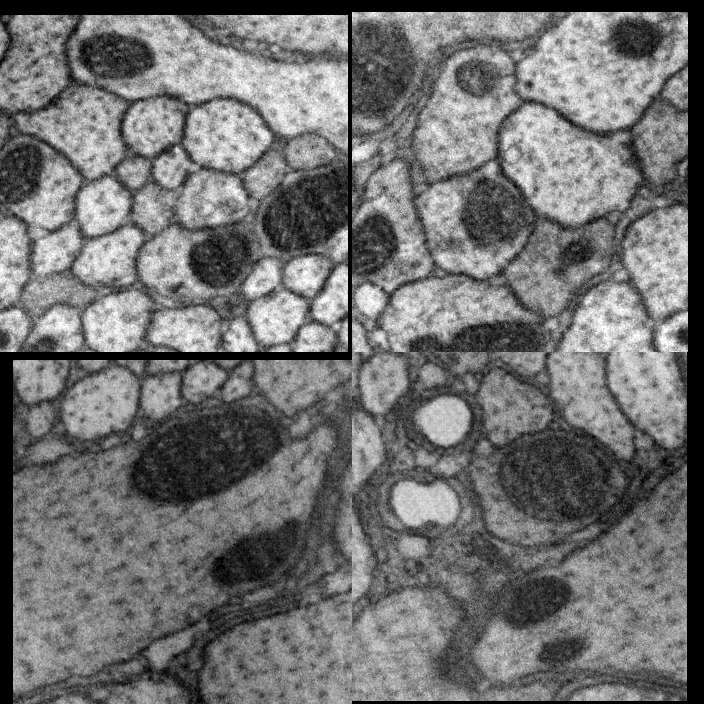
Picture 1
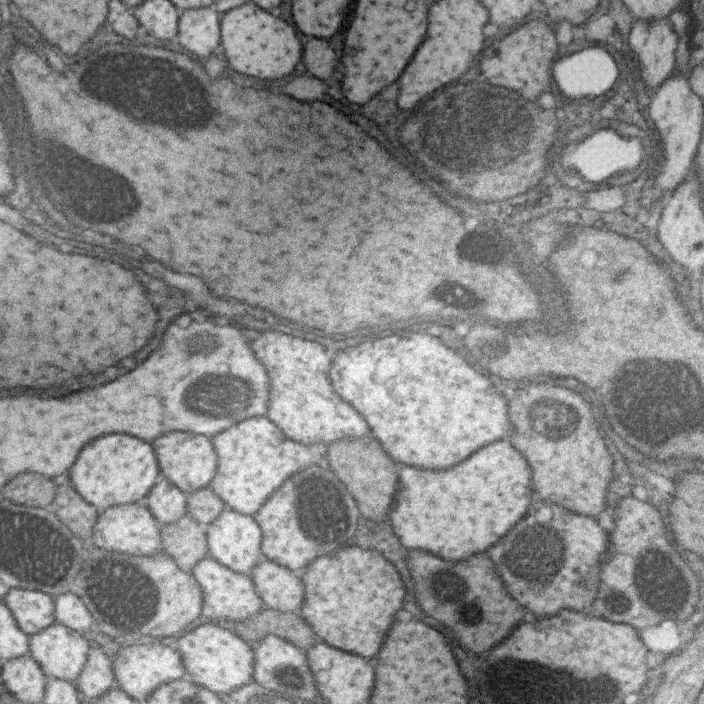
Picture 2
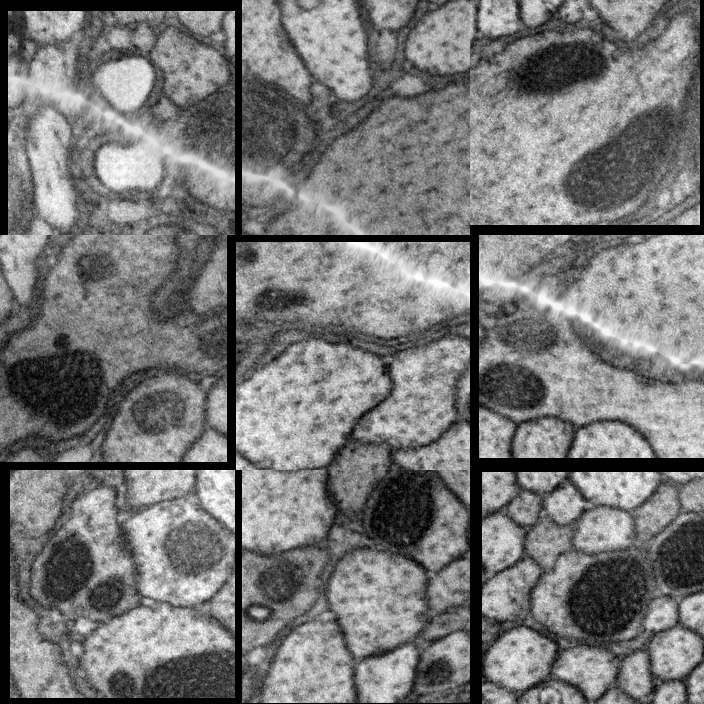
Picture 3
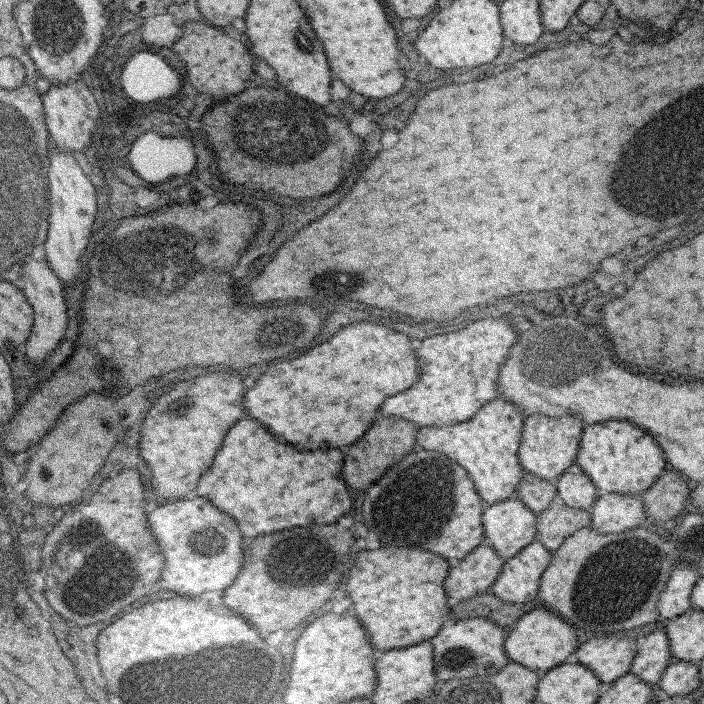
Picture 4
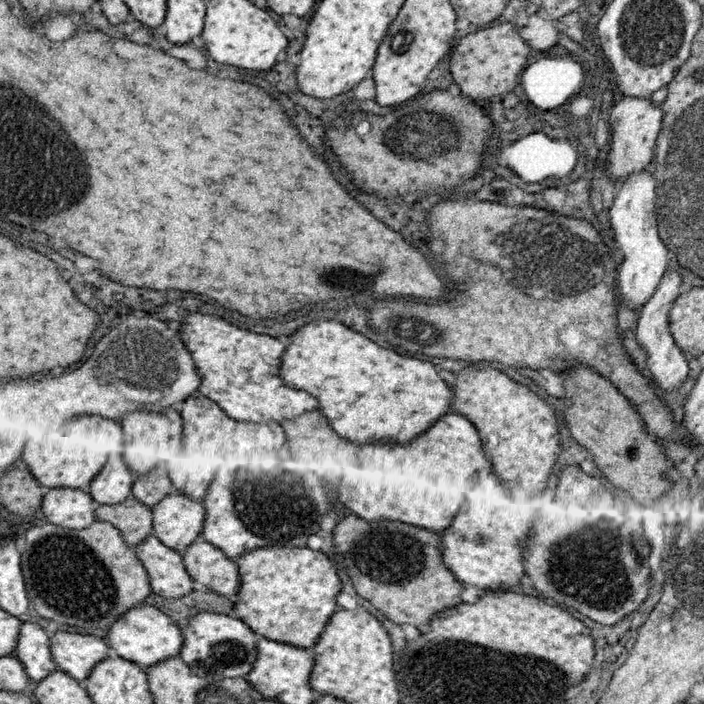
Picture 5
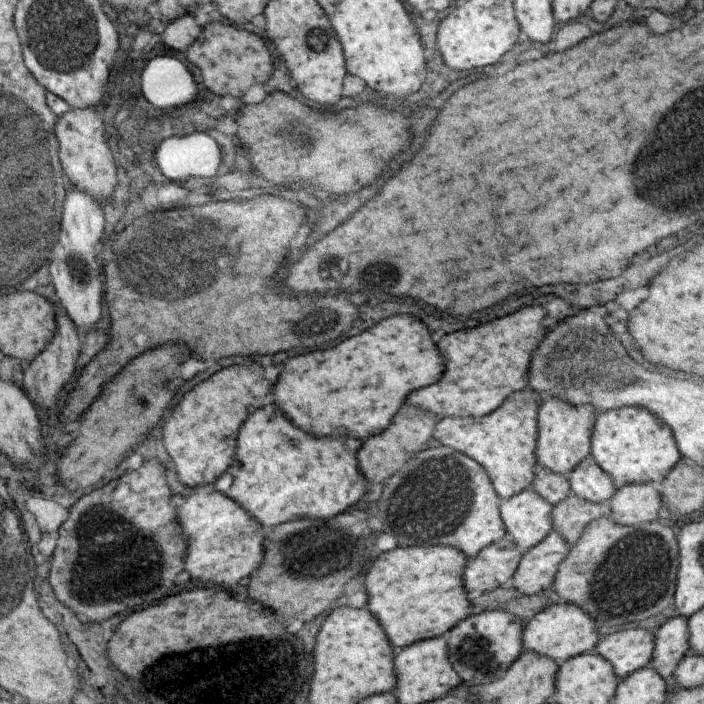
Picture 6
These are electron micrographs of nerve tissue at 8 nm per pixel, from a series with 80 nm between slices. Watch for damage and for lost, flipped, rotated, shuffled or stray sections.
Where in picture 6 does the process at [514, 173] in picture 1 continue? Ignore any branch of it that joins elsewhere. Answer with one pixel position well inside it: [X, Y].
[278, 474]

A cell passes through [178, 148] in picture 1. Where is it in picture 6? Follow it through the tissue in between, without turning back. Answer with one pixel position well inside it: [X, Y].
[588, 482]

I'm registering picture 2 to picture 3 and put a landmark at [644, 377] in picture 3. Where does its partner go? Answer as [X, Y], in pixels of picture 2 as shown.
[75, 387]

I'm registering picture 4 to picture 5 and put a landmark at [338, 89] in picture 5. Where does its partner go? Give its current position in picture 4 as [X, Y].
[373, 88]

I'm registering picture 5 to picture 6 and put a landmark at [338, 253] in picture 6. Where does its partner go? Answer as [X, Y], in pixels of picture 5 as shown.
[373, 254]

